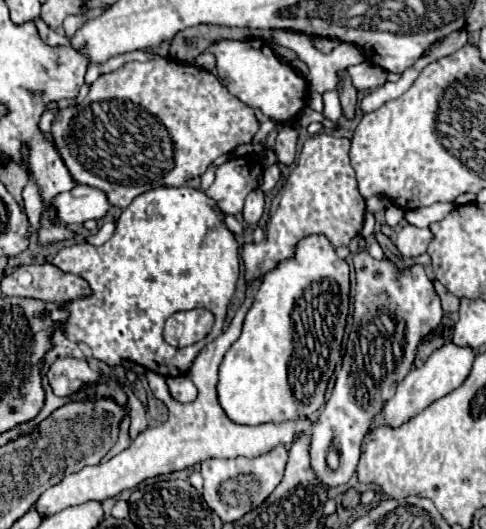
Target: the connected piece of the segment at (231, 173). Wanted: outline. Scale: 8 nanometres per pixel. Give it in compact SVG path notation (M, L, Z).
M236 157L218 167L214 183L206 189L220 209L228 215L236 215L244 207L246 195L258 187L262 163L256 157Z

